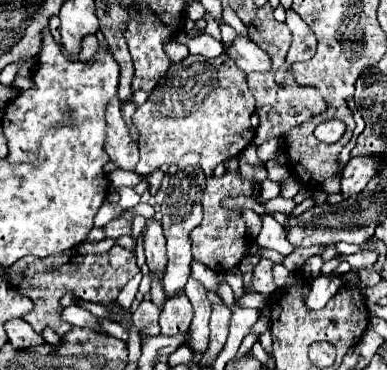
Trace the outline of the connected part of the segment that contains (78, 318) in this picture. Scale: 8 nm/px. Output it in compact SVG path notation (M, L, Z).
M69 306L63 310L63 320L67 320L71 326L87 326L99 334L105 334L105 330L99 326L99 320L87 312L85 308L81 306Z

